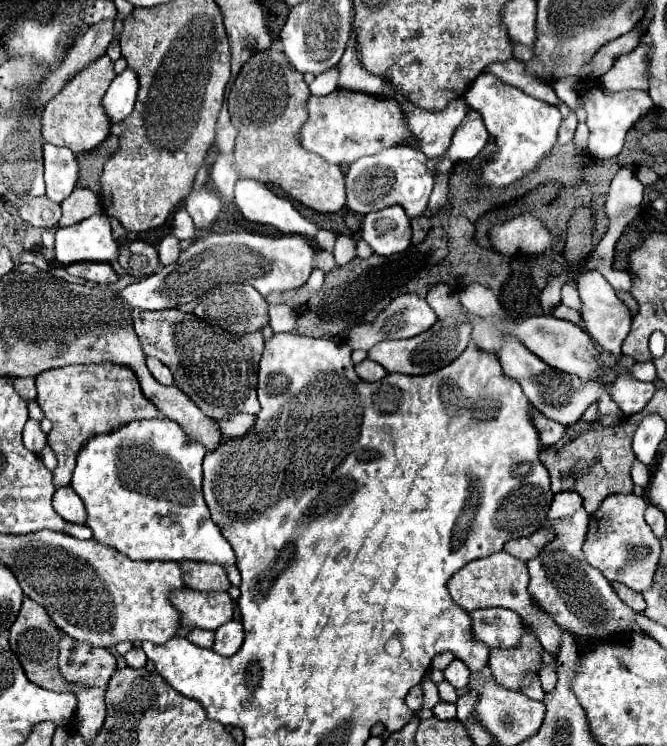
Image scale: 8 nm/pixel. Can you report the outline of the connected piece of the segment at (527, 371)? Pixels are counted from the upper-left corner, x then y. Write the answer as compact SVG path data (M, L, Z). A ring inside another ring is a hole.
M508 338L504 342L498 360L502 364L502 372L522 386L522 392L530 400L530 404L538 412L542 412L546 418L550 418L554 422L560 422L564 426L570 426L570 424L578 422L580 416L584 414L584 410L592 402L596 402L596 398L602 394L602 384L598 386L596 382L584 382L582 378L578 378L574 374L550 368L538 356L528 352L518 340L512 340L512 338Z

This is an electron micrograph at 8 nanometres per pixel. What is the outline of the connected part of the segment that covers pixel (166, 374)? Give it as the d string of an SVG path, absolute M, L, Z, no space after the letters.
M146 358L146 366L148 366L148 370L152 372L152 376L160 382L160 384L172 384L174 380L172 380L172 372L170 372L170 368L168 366L164 366L164 364L160 364L160 360L154 360L154 358Z

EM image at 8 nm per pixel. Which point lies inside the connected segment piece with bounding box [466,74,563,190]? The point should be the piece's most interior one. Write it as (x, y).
(524, 128)

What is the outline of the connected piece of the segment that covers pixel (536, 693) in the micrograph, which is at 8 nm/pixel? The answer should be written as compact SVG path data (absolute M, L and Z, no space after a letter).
M528 674L522 682L522 692L534 700L542 700L544 698L544 690L540 688L540 680L538 680L538 674Z

